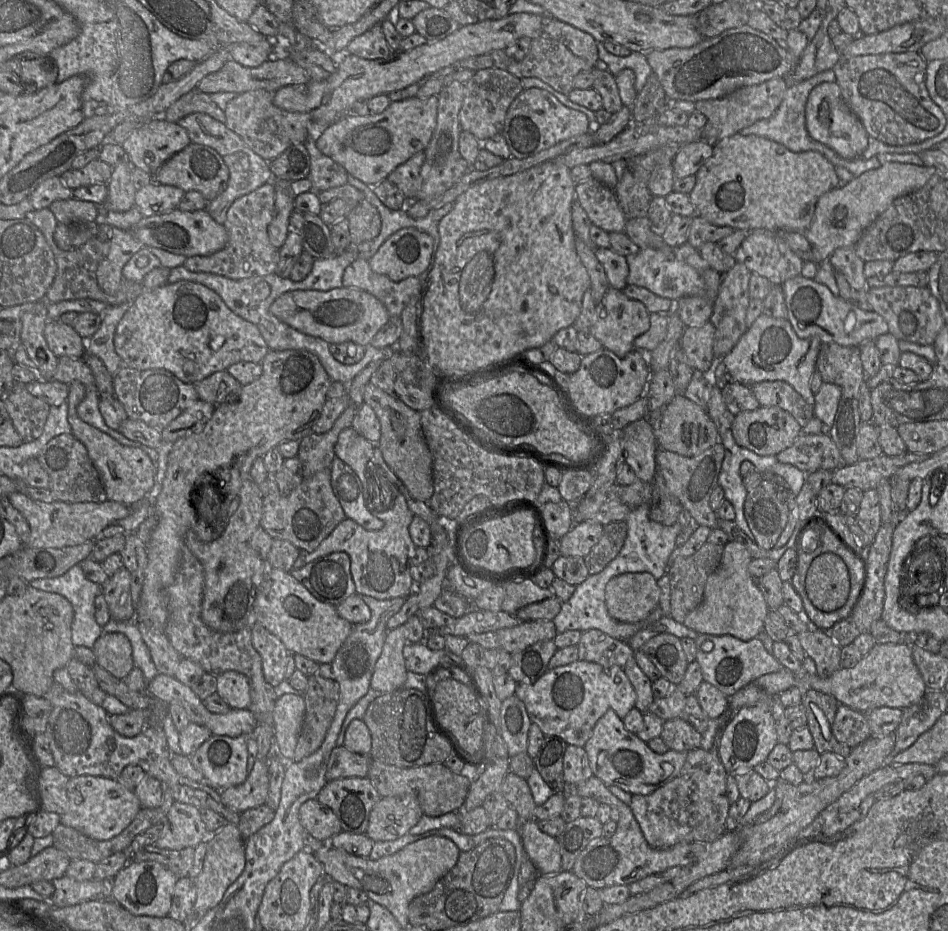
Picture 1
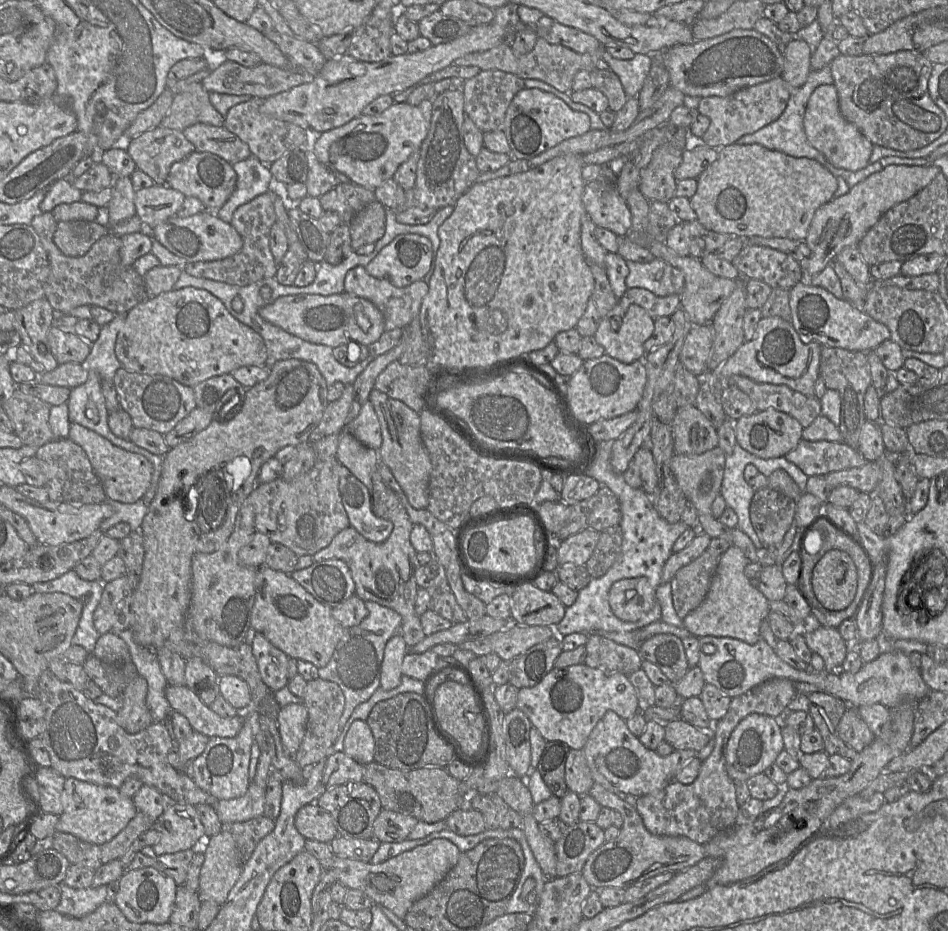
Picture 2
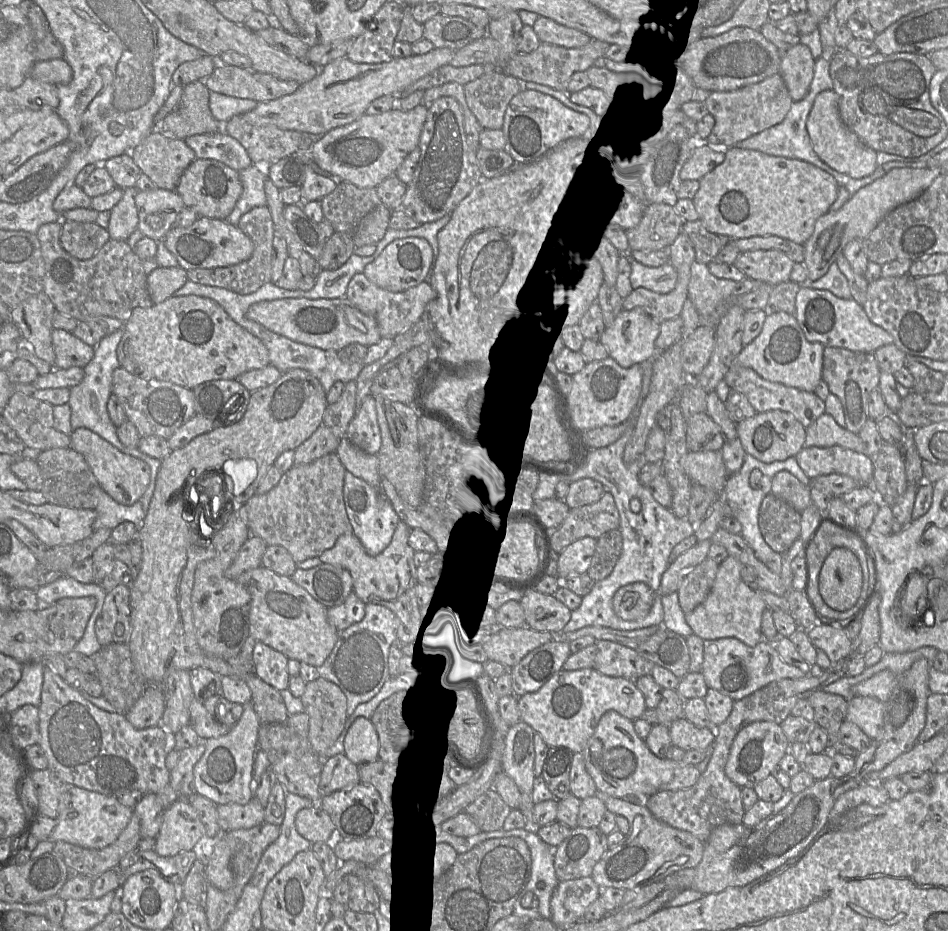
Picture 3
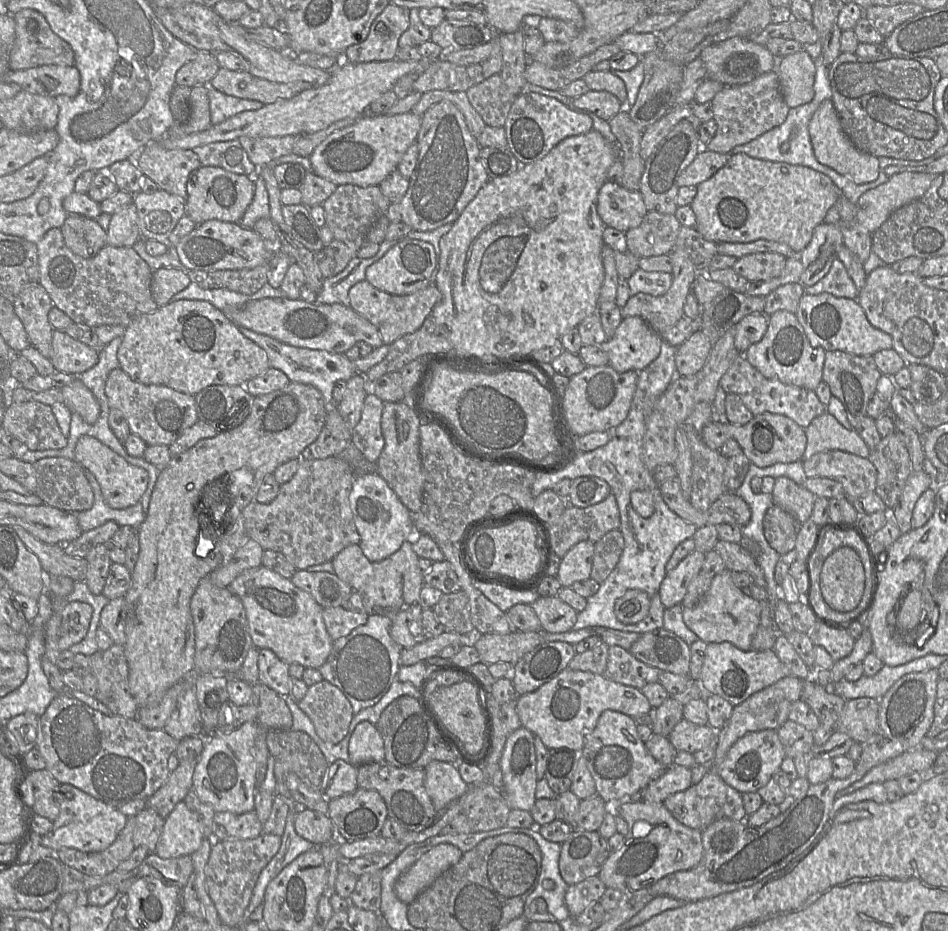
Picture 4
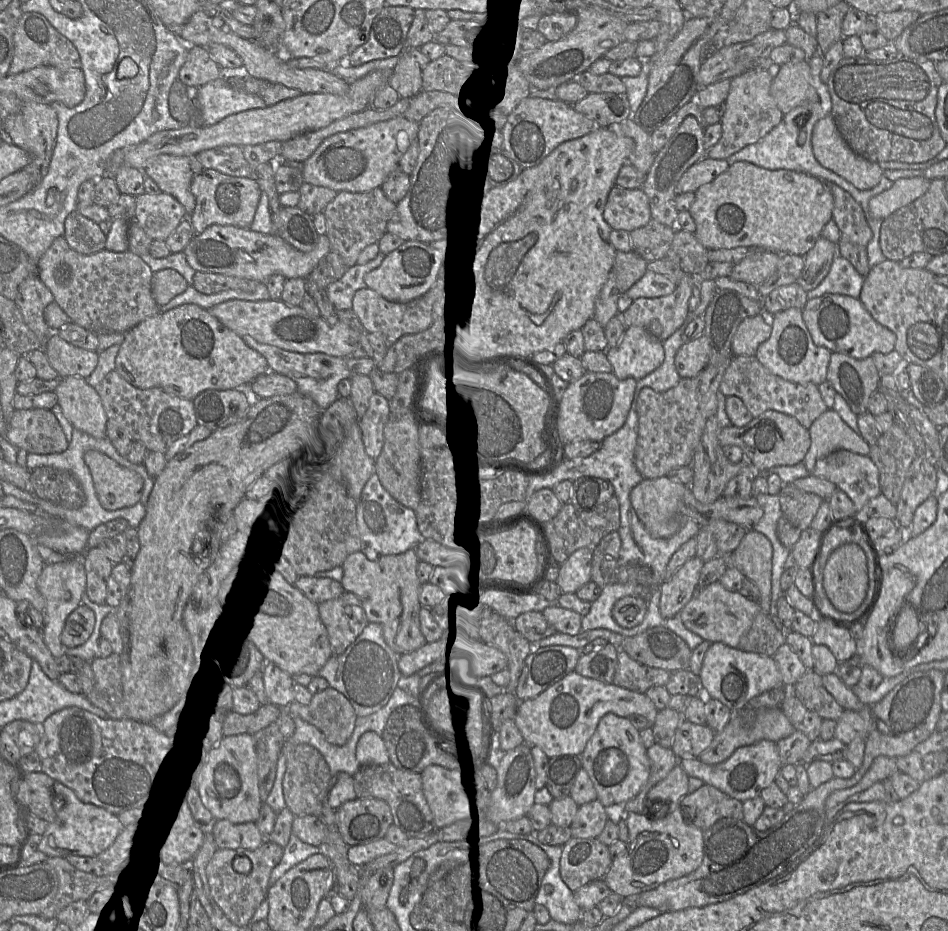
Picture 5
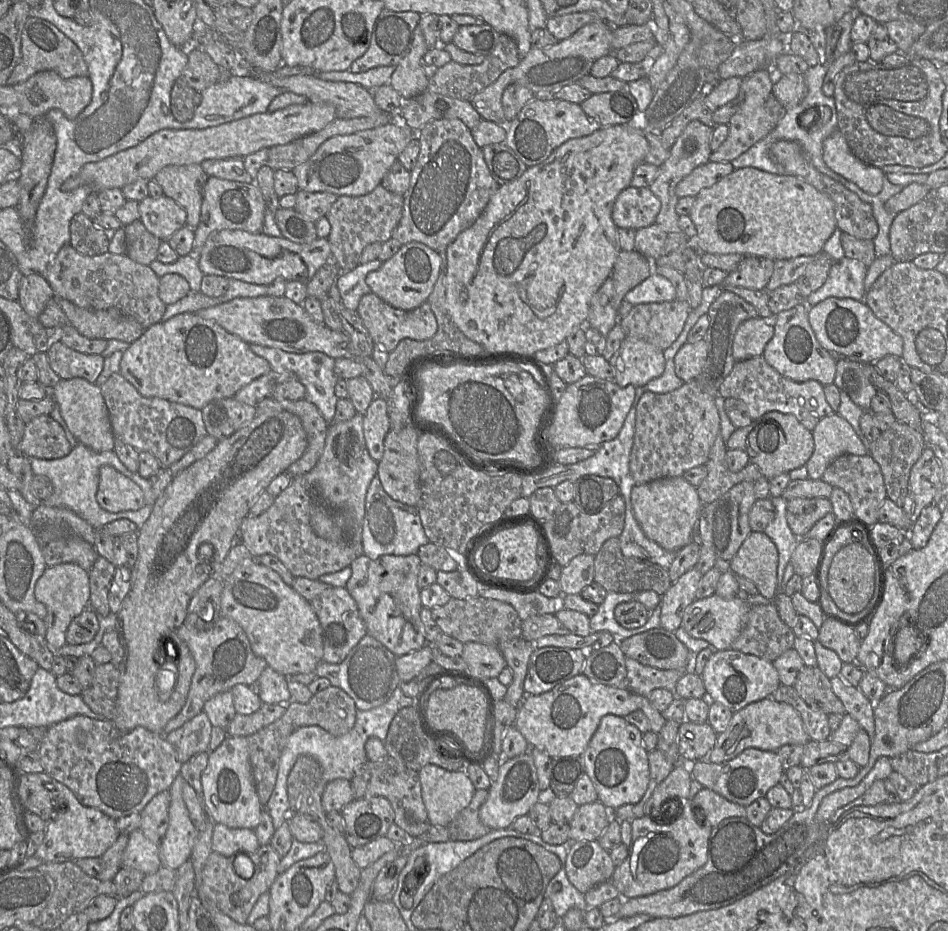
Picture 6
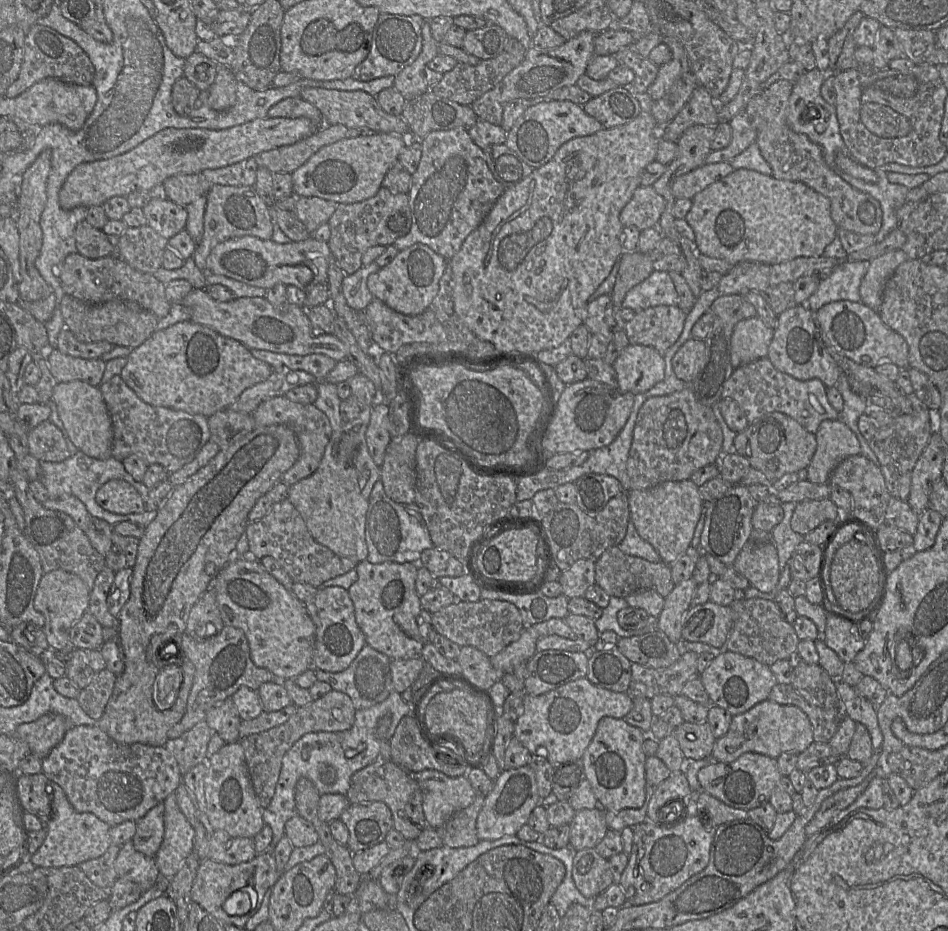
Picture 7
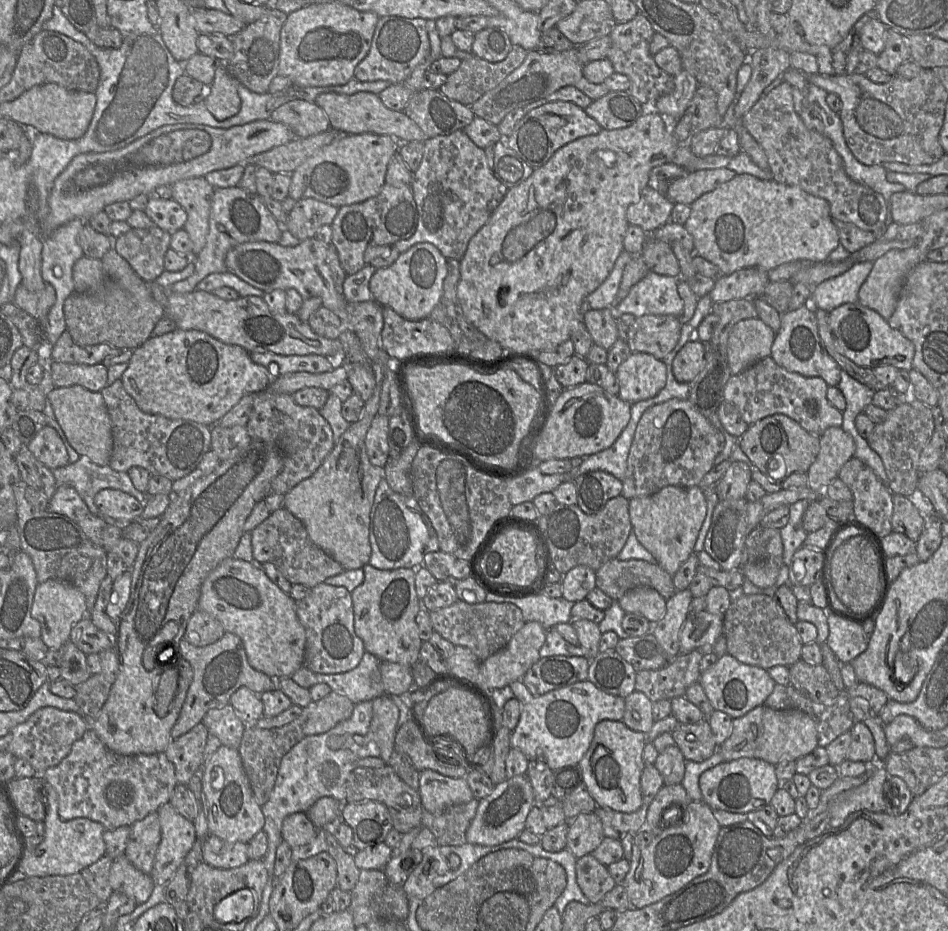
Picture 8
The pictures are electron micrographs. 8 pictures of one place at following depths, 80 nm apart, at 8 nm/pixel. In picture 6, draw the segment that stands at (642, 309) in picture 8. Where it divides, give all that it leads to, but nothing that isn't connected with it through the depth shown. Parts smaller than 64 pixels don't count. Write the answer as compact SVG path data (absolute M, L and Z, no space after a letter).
M655 272L629 291L624 298L633 305L653 302L671 302L677 299L674 285Z

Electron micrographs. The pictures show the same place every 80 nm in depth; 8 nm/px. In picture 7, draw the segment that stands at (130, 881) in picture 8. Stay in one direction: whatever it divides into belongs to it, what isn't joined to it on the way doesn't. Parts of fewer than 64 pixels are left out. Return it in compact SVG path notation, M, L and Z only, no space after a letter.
M132 841L126 842L115 860L114 868L117 878L125 878L136 882L142 893L158 882L159 869L155 857L138 852Z

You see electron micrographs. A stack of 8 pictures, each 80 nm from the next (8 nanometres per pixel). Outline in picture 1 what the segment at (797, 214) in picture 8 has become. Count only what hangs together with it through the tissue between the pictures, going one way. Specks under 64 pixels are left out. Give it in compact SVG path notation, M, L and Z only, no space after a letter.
M734 134L717 141L714 152L696 173L696 184L689 194L696 215L717 226L751 232L803 232L810 227L819 198L838 187L835 166L818 151L793 152L762 136Z

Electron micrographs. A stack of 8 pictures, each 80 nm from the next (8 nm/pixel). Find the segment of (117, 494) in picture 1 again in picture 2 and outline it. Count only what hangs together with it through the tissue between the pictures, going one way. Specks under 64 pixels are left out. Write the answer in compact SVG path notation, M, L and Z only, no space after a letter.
M70 423L68 439L84 450L108 499L131 504L144 497L153 475L153 465L147 458L115 446L96 432L76 423Z

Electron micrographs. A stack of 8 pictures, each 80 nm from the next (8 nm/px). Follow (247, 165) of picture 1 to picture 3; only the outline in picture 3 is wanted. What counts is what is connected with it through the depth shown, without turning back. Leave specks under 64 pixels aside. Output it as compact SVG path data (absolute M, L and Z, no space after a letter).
M252 164L239 172L243 191L233 211L225 219L228 223L237 226L241 216L251 209L267 205L264 190L265 180L268 178L268 168L262 164Z

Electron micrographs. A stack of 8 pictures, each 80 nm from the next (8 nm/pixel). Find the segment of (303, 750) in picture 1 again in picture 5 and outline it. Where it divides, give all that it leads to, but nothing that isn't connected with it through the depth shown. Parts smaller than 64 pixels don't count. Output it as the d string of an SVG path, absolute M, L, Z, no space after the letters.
M330 686L312 694L308 704L294 700L287 706L287 711L292 719L297 716L316 726L325 739L334 745L345 744L355 726L356 714L351 703Z

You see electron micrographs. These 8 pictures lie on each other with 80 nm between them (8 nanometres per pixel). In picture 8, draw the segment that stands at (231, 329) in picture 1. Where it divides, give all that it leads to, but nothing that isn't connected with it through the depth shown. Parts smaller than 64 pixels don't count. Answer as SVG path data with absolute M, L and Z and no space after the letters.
M176 328L160 336L151 336L134 349L121 381L125 391L144 413L162 415L173 420L189 420L211 427L243 396L265 390L275 378L268 368L254 363L250 353L242 347L225 344L202 331Z

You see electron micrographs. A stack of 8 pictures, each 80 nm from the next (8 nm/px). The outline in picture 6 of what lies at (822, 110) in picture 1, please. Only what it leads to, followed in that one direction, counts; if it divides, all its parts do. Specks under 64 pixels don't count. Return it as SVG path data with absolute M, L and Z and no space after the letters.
M839 128L823 141L822 156L831 170L855 183L863 191L873 195L881 191L884 171L858 159Z

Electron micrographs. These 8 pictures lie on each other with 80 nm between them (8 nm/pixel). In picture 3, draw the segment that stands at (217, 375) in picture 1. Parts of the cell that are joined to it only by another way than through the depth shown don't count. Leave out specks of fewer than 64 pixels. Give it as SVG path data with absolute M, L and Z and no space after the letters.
M236 380L208 381L193 389L195 413L212 421L214 427L228 427L244 416L251 392Z

